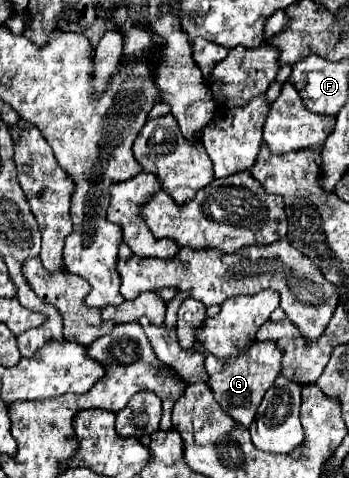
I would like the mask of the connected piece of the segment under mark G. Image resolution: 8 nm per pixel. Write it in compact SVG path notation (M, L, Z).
M255 340L253 348L249 348L249 352L245 352L245 356L239 356L237 360L217 360L209 354L205 358L205 370L209 374L207 384L221 410L227 412L235 422L249 426L255 418L261 398L281 372L281 350L273 342Z

